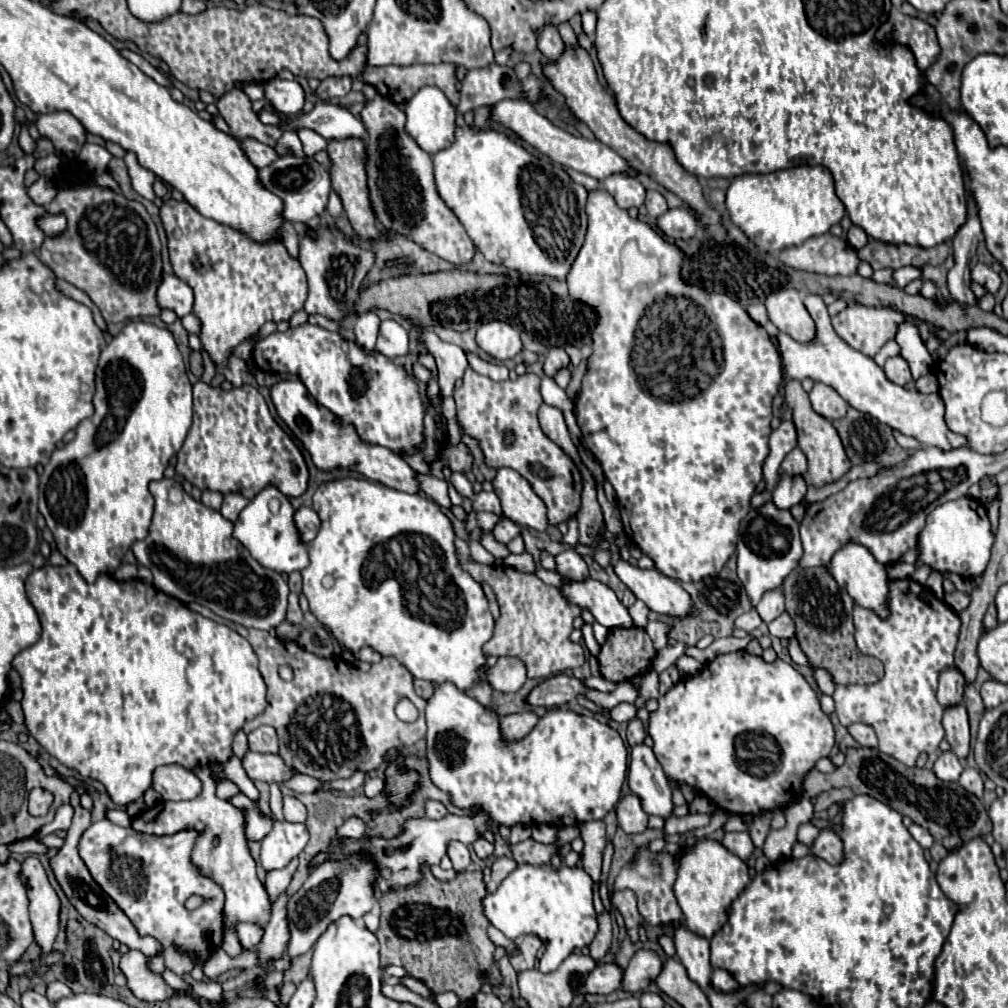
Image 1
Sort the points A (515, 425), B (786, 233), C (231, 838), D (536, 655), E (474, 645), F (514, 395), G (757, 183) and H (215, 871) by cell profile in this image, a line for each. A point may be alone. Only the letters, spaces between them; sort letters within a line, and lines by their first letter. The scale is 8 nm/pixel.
A F
B G
C H
D
E

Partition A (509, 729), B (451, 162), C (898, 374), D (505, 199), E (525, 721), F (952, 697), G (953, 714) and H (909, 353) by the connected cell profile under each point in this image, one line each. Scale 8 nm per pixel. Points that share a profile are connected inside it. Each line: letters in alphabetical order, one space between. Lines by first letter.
A E
B D
C
F
G
H

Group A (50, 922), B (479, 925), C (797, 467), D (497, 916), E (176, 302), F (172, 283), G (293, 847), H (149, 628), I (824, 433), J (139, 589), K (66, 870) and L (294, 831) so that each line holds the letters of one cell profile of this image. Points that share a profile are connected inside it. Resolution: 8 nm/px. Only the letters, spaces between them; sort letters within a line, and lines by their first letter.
A
B
C
D
E F
G L
H J
I
K

